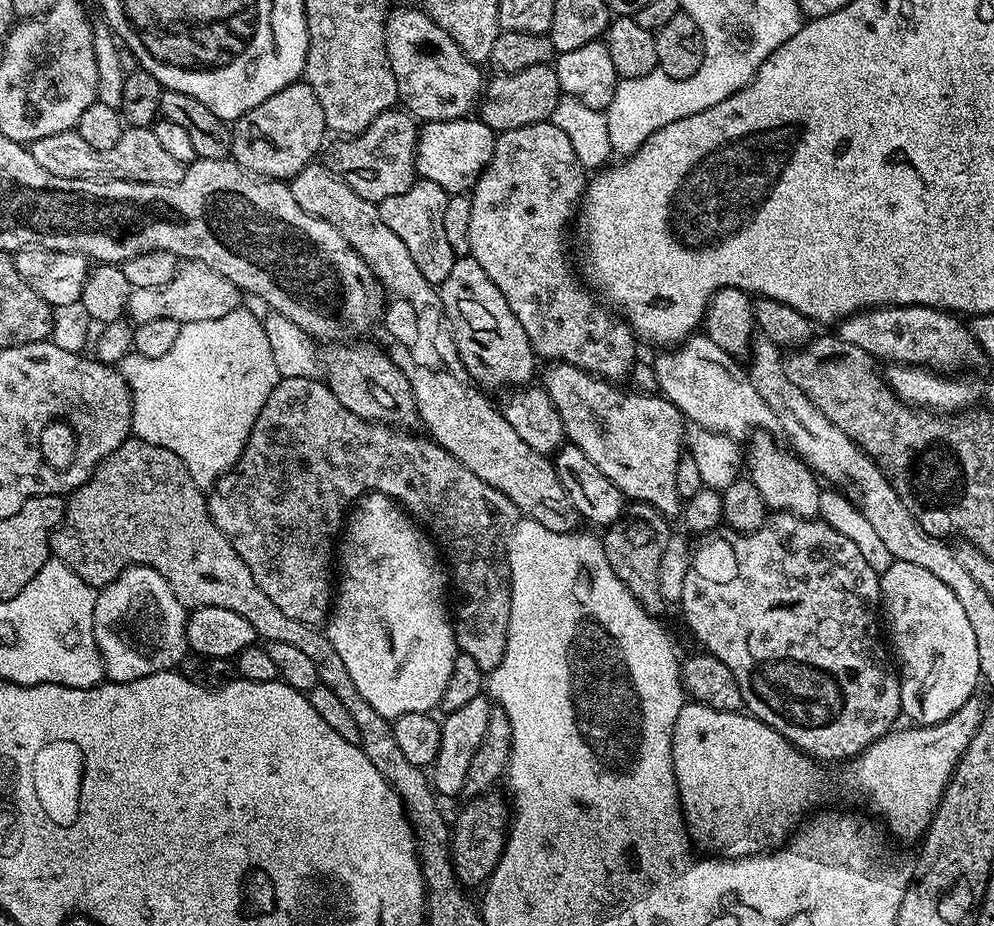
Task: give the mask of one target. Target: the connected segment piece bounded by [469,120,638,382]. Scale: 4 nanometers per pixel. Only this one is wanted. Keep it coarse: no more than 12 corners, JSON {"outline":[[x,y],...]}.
{"outline":[[499,133],[469,250],[541,361],[620,382],[638,337],[564,253],[586,169]]}

